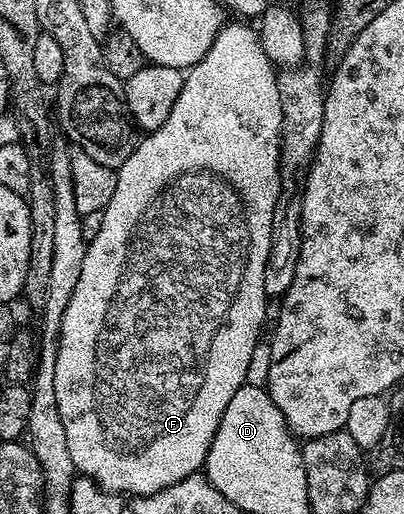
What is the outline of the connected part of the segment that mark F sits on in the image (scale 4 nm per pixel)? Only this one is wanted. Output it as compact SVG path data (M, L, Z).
M226 23L218 32L214 44L207 50L206 56L192 68L185 72L183 90L179 90L179 98L175 98L175 106L171 114L167 114L167 122L159 126L154 132L142 135L137 141L135 150L127 162L123 162L116 169L117 181L115 194L111 194L111 202L103 210L103 222L99 226L99 234L85 245L83 270L79 274L79 282L75 285L75 294L71 294L71 302L67 302L67 314L63 314L61 323L61 337L57 343L57 357L55 358L55 402L59 406L59 418L63 420L63 430L67 436L67 450L71 452L71 462L74 469L82 477L93 480L107 492L116 492L123 496L146 496L155 494L183 478L200 473L205 466L205 459L209 453L211 442L215 438L215 430L219 430L219 422L223 418L223 410L227 410L227 402L235 398L235 390L245 385L247 365L251 362L251 354L255 346L262 339L261 327L265 324L265 303L267 297L263 286L263 274L267 266L267 258L273 241L273 211L277 209L277 201L281 199L281 127L283 126L283 106L279 102L278 69L267 58L261 45L261 37L256 27L248 28L248 23Z

